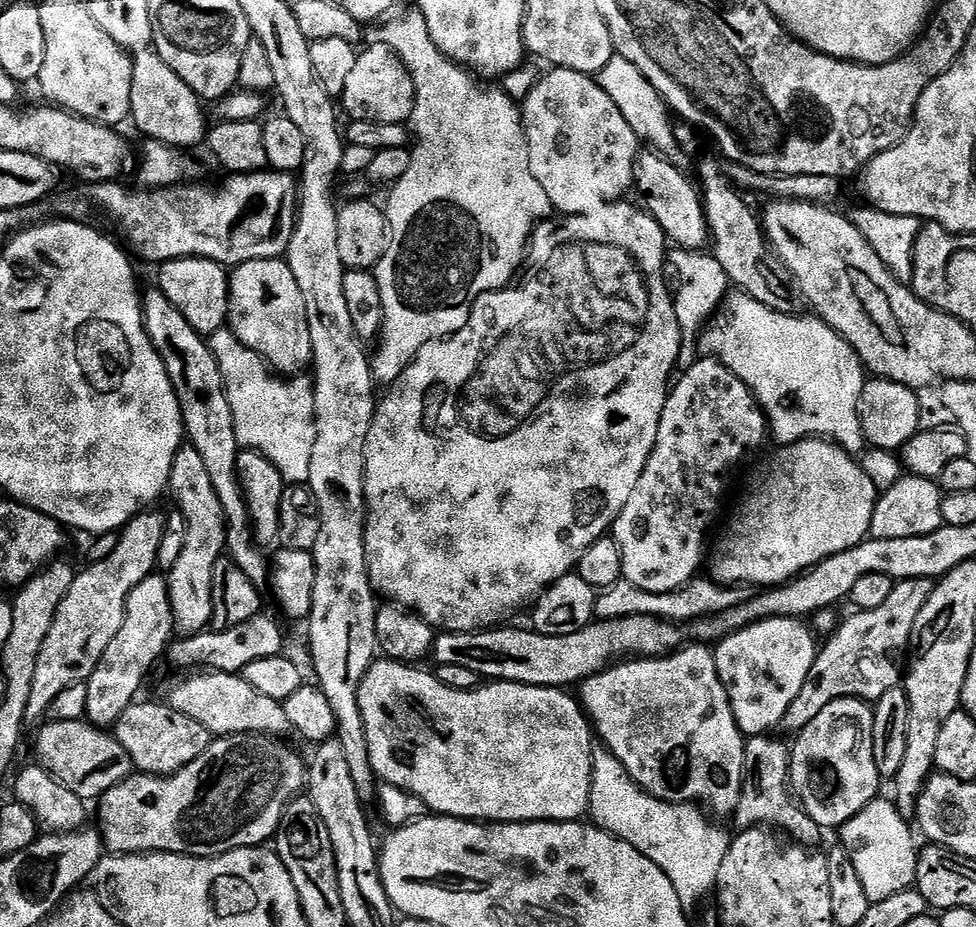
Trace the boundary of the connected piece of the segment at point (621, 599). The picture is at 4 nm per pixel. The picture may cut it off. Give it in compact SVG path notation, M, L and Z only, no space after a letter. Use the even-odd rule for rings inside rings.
M702 576L695 577L684 587L668 593L648 593L640 590L633 583L621 579L612 588L603 591L596 600L594 618L596 620L613 620L618 617L656 616L672 623L690 624L714 616L727 609L732 609L747 600L748 594L743 587L719 585L716 581Z

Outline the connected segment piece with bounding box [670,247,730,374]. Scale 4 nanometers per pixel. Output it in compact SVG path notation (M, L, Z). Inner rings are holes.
M673 247L670 252L670 268L676 271L677 284L674 284L674 303L680 327L680 353L676 359L675 371L683 374L694 366L698 359L700 337L713 316L720 309L720 303L730 291L726 271L712 254L704 250L689 250Z

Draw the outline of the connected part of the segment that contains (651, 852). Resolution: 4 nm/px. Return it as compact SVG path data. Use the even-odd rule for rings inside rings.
M600 750L592 757L588 812L595 827L634 846L638 854L650 858L650 862L654 862L654 866L658 866L662 874L670 878L678 894L678 902L682 902L686 910L692 910L699 900L707 896L709 899L713 895L730 836L722 829L715 828L711 824L713 821L697 805L671 804L654 798L632 781L618 758L614 758L607 750Z

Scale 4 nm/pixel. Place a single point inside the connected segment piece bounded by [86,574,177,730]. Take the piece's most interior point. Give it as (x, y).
(146, 634)

